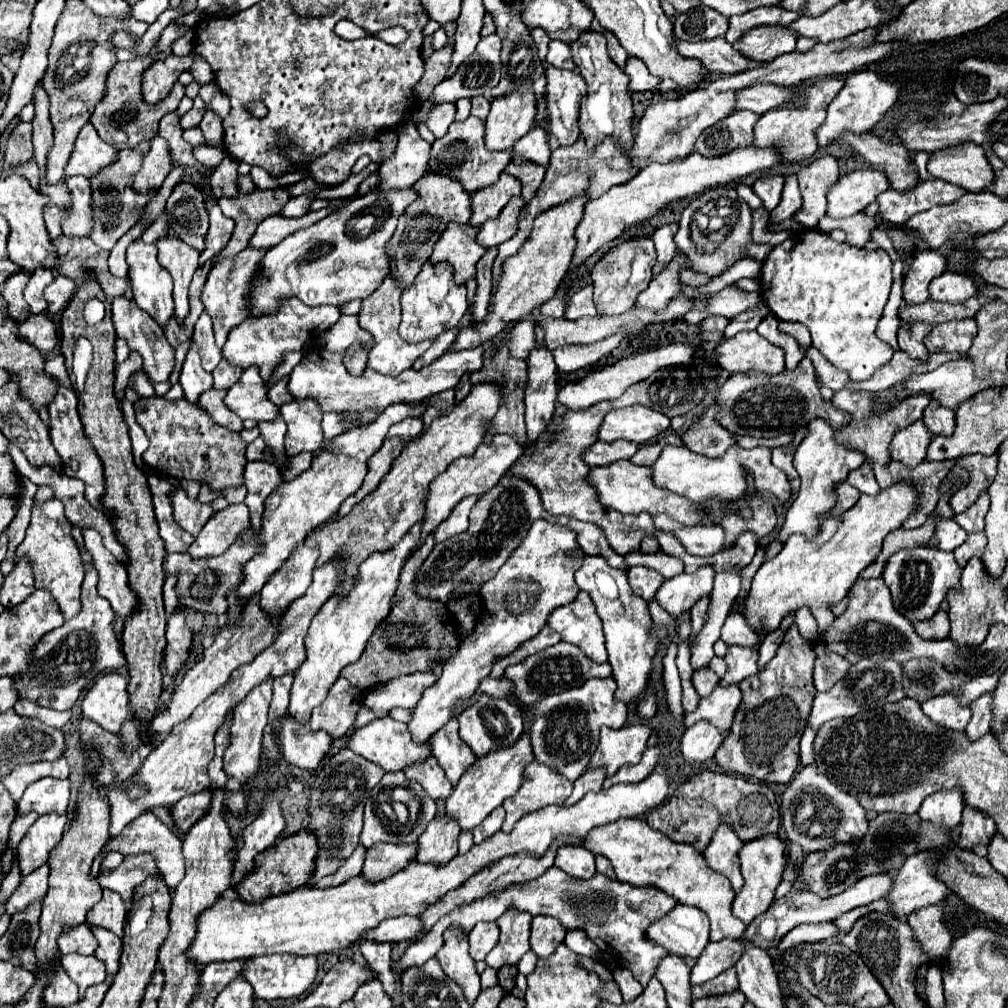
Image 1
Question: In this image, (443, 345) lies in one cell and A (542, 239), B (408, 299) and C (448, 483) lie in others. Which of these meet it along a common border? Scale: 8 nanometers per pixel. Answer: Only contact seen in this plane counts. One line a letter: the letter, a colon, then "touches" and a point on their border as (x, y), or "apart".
A: touches (454, 340)
B: touches (445, 331)
C: apart

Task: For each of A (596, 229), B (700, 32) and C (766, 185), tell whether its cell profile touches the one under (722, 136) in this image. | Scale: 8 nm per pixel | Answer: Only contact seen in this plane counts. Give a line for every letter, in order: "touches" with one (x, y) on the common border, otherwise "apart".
A: touches (723, 153)
B: apart
C: apart

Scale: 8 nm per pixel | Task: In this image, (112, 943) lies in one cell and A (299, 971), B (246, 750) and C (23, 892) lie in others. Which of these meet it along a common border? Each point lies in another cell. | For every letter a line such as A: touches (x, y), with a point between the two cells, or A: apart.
A: apart
B: apart
C: apart

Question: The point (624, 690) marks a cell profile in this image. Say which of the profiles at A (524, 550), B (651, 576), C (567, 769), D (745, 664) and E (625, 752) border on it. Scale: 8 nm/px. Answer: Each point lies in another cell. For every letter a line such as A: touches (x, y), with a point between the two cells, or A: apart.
A: touches (574, 574)
B: touches (632, 588)
C: touches (615, 689)
D: apart
E: apart

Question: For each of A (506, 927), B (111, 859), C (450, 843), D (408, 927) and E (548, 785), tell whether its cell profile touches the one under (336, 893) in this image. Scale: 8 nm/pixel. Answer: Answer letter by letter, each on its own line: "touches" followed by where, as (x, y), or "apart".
A: apart
B: apart
C: touches (435, 863)
D: touches (385, 919)
E: touches (529, 813)

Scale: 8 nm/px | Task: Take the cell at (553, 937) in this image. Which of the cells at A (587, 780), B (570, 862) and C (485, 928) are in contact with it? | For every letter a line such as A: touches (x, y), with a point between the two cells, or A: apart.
A: apart
B: apart
C: apart

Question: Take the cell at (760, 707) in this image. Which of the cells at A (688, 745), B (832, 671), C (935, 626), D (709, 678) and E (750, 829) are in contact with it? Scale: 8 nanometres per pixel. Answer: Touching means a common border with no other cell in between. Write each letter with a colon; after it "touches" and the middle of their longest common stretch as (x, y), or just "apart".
A: touches (719, 745)
B: touches (813, 667)
C: apart
D: apart
E: touches (745, 776)

